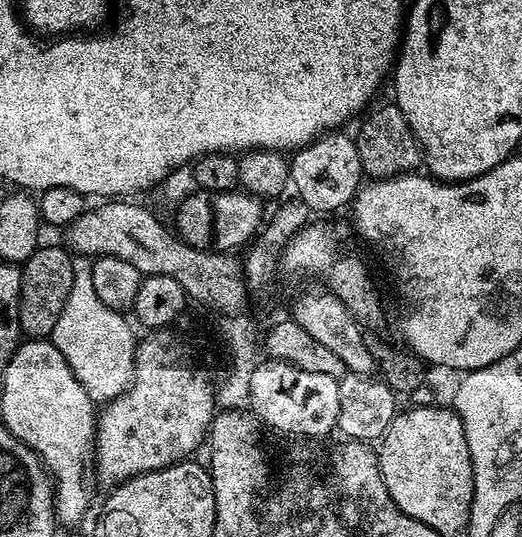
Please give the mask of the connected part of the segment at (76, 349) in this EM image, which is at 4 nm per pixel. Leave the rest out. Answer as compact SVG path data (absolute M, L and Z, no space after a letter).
M80 256L73 261L74 284L70 288L70 296L66 296L66 308L62 308L62 316L58 316L58 324L54 324L51 341L66 356L66 364L70 364L70 372L86 388L86 396L94 404L107 404L123 394L132 384L132 373L136 367L137 335L132 335L123 313L110 309L102 300L98 300L98 292L94 292L92 279L92 262Z

